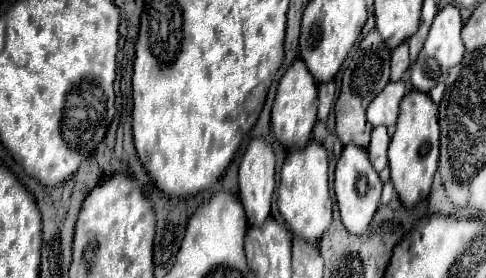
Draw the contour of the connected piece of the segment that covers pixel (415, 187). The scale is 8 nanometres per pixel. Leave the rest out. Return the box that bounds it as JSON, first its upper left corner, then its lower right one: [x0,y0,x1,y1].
[388,91,440,207]

